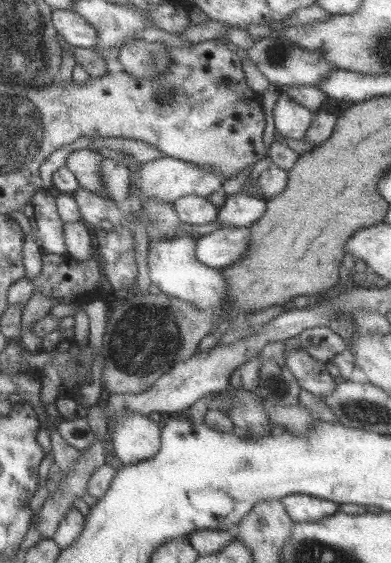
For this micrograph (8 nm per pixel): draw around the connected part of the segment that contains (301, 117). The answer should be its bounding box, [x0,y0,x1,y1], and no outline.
[274,91,316,140]

